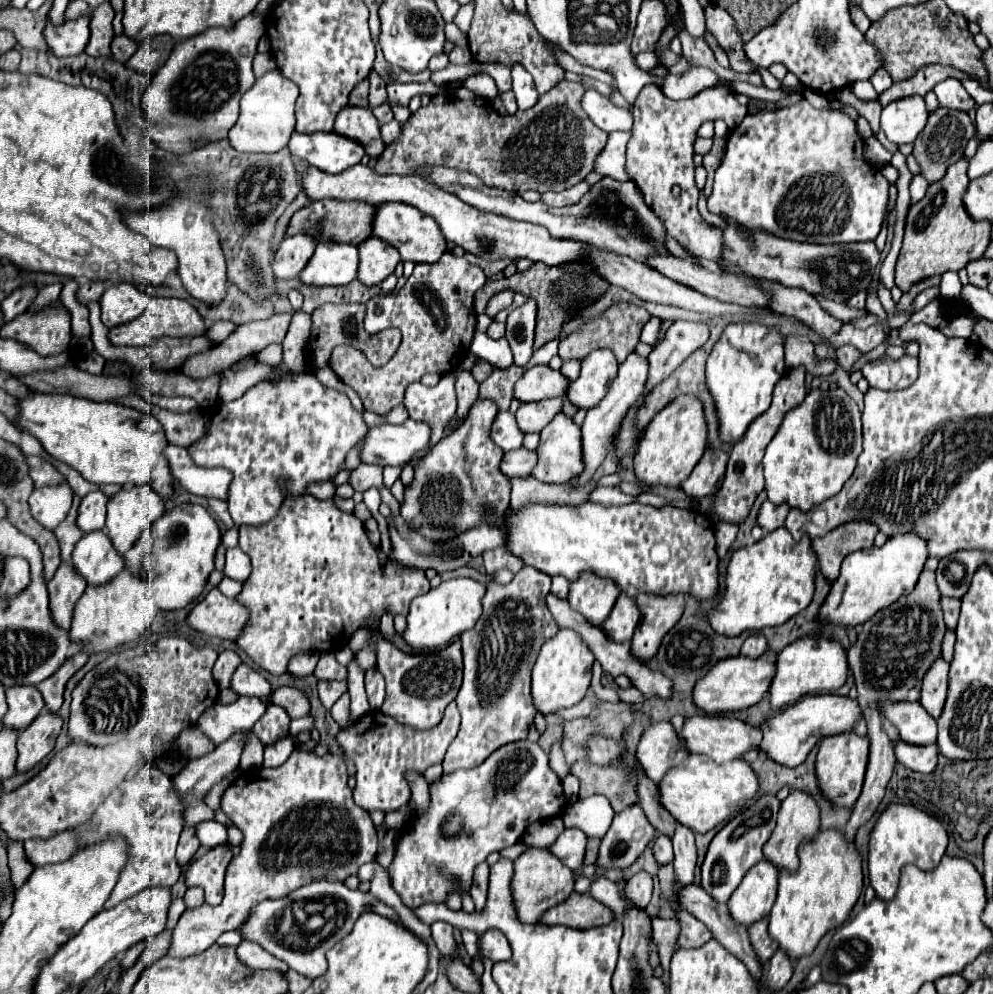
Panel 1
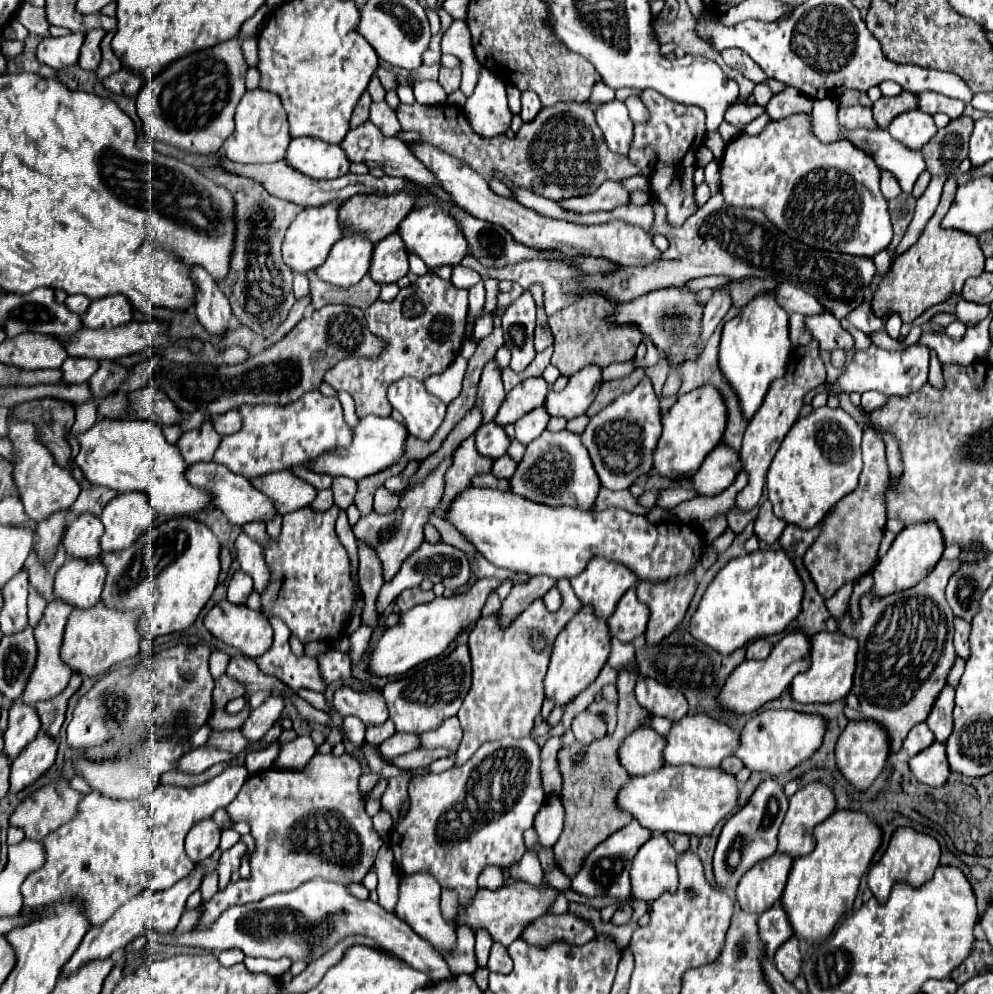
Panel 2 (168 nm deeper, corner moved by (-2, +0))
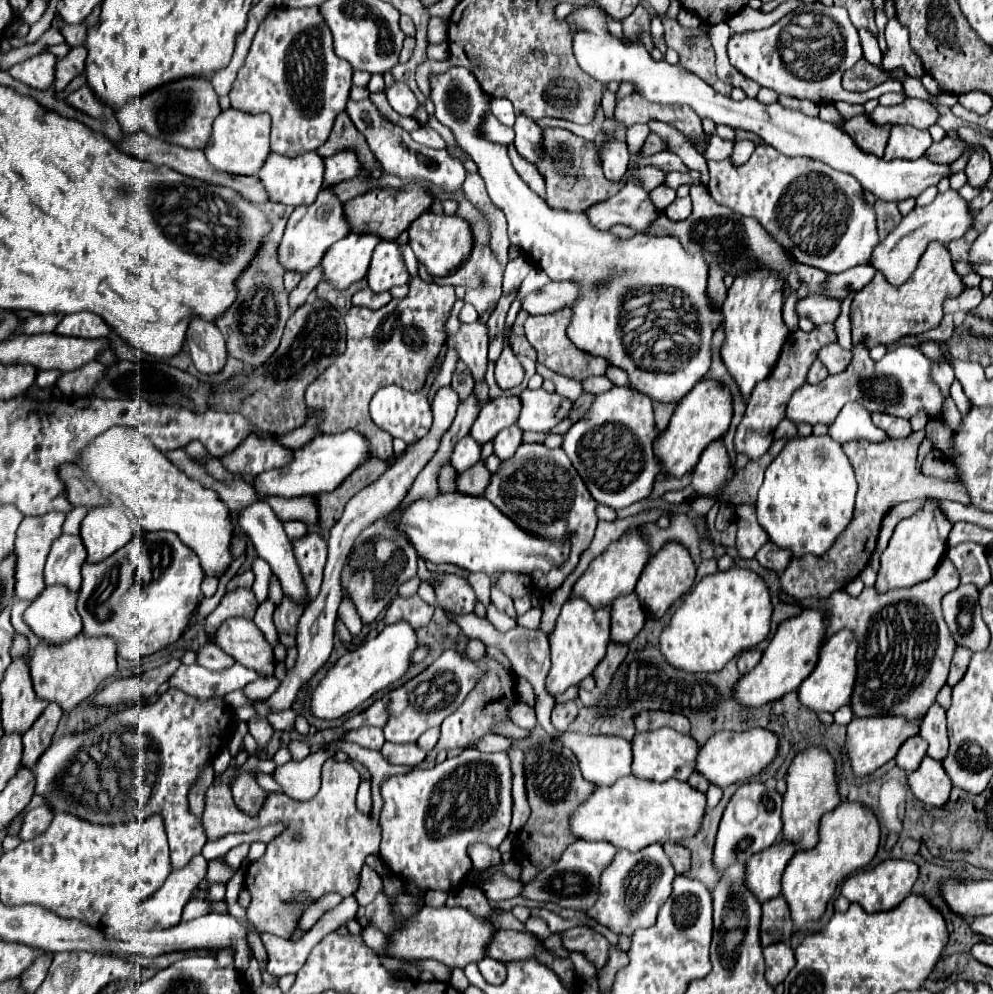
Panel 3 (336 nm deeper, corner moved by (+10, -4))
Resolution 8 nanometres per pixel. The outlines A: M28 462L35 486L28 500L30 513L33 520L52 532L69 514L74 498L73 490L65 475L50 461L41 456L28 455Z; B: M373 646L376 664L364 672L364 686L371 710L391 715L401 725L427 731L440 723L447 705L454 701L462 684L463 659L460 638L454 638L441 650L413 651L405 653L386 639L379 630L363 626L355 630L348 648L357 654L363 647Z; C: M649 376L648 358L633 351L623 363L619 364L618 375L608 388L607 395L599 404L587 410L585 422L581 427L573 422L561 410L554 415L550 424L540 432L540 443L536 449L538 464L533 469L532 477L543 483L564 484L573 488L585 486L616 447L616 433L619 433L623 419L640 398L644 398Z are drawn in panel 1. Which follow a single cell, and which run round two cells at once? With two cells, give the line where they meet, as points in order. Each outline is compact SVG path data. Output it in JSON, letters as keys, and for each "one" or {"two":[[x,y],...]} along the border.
{"A":{"two":[[67,484],[51,486],[35,488]]},"B":{"two":[[374,665],[385,683],[385,694],[380,709]]},"C":{"two":[[580,427],[582,468],[576,475],[563,483]]}}

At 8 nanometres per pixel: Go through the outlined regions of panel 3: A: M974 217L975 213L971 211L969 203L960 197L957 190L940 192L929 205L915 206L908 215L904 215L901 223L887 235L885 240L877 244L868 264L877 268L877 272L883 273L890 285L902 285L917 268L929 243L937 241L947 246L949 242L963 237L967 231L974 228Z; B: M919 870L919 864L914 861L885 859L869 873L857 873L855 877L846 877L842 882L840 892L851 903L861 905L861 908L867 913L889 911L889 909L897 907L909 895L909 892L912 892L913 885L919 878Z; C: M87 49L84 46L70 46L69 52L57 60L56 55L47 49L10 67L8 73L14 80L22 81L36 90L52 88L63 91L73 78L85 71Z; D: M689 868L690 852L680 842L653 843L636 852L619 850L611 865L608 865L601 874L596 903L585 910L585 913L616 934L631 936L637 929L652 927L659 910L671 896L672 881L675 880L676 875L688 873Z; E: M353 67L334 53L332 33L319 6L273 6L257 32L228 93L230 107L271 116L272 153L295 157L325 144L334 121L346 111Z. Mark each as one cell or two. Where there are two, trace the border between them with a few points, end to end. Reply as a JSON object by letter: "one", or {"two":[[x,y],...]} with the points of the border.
{"A":"one","B":"one","C":{"two":[[58,60],[54,66],[52,87]]},"D":{"two":[[662,844],[664,853],[670,860],[676,874]]},"E":"one"}

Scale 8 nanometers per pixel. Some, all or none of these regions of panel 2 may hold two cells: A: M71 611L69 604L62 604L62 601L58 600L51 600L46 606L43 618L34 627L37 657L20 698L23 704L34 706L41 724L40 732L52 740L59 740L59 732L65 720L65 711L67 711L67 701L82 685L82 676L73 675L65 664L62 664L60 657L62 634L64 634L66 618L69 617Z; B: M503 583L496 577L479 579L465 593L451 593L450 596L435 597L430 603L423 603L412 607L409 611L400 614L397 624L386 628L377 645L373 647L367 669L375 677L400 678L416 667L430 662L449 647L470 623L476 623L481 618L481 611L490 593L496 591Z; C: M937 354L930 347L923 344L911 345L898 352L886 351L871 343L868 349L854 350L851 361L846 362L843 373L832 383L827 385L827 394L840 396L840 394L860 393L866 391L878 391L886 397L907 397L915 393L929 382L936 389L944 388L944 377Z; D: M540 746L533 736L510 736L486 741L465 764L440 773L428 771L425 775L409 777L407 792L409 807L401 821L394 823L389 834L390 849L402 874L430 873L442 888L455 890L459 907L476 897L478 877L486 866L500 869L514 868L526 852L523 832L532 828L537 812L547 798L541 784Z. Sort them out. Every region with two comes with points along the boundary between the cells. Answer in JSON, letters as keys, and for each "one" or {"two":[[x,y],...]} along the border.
{"A":{"two":[[73,675],[69,678],[66,687],[62,691],[51,699],[41,700],[33,705]]},"B":"one","C":{"two":[[930,348],[928,352],[930,356],[928,360],[928,373],[926,376],[928,381]]},"D":"one"}

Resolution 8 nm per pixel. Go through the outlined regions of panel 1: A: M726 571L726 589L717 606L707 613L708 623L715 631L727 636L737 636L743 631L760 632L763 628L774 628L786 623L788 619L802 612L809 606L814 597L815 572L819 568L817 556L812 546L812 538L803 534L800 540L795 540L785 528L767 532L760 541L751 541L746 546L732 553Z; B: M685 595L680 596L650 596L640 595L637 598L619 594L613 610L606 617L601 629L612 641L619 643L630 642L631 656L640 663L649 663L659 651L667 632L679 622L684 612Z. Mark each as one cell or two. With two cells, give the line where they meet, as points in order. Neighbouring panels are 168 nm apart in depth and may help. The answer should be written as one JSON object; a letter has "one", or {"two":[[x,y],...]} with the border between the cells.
{"A":"one","B":{"two":[[636,598],[635,603],[640,613],[640,619],[630,641]]}}

